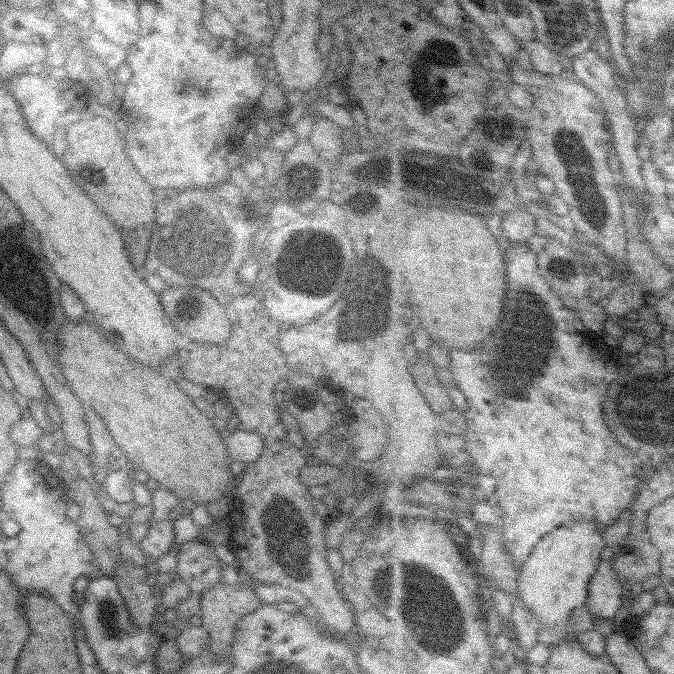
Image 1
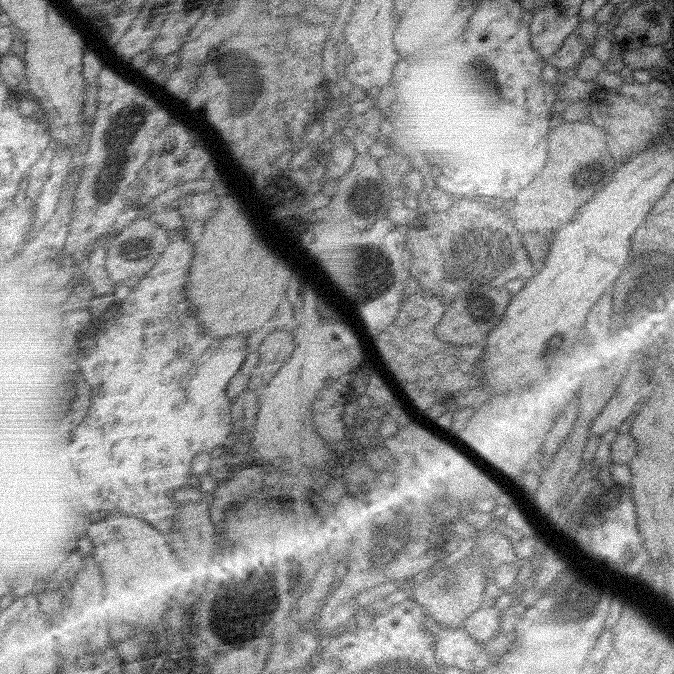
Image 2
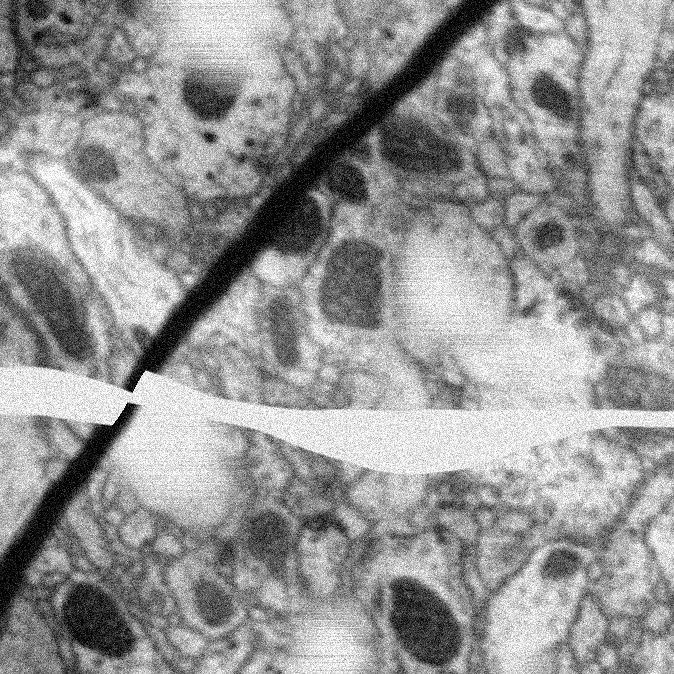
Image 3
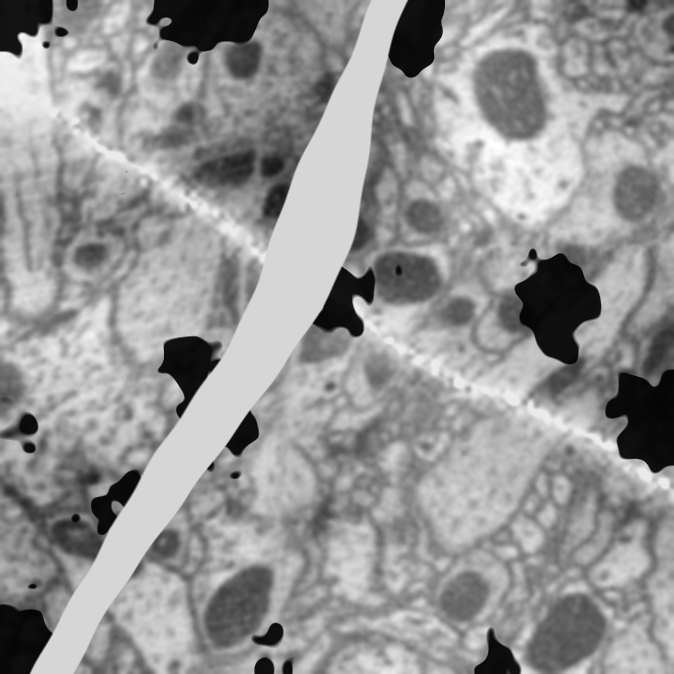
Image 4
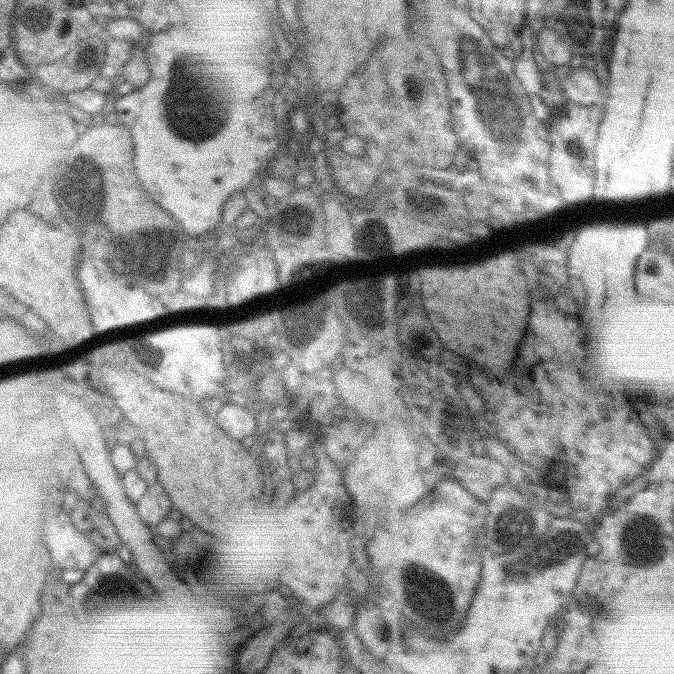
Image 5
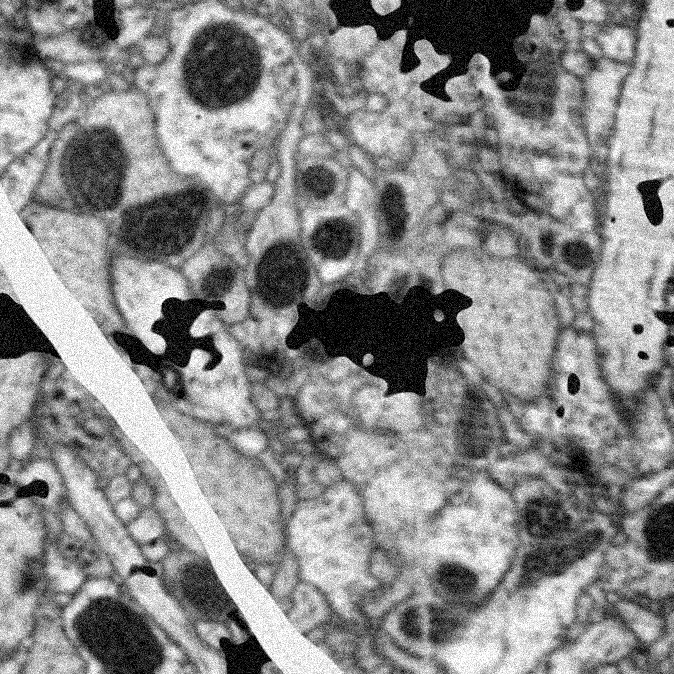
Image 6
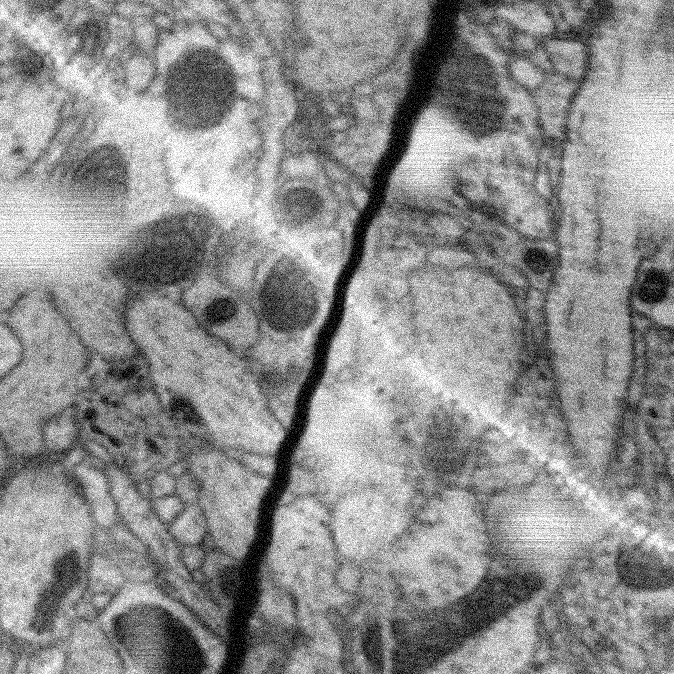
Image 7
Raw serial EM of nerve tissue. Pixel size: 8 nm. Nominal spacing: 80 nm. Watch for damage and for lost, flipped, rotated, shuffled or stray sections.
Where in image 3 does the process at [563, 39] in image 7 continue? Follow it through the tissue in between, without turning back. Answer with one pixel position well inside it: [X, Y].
[537, 18]

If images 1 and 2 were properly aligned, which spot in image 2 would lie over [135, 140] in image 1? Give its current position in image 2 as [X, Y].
[536, 145]

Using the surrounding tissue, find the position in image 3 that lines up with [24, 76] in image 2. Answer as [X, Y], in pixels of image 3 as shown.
[652, 51]

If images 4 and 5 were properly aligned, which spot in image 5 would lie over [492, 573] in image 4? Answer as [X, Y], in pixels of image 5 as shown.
[194, 553]

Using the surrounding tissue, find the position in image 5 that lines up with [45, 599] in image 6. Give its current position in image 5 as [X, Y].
[54, 576]

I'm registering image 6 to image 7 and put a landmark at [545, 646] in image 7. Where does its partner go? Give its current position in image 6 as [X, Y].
[576, 619]

